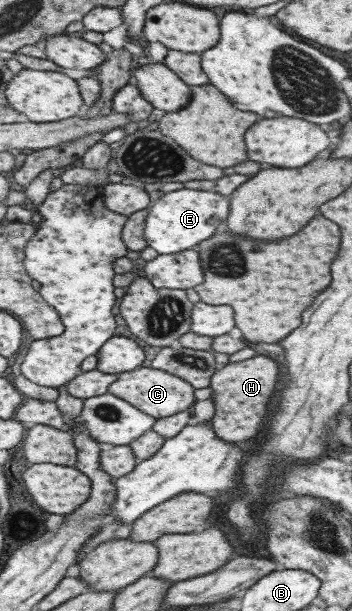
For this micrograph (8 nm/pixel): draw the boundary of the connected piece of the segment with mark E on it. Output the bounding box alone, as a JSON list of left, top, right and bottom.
[143,187,227,254]

